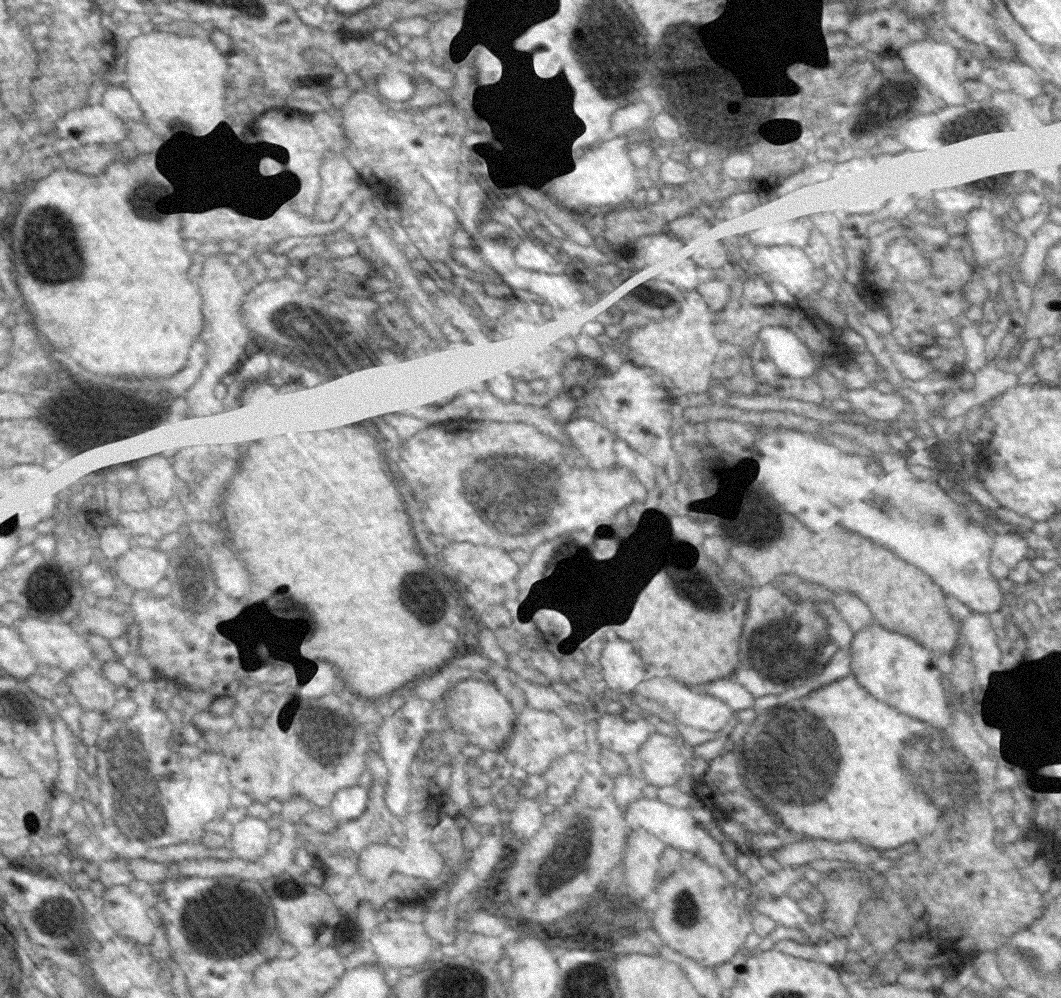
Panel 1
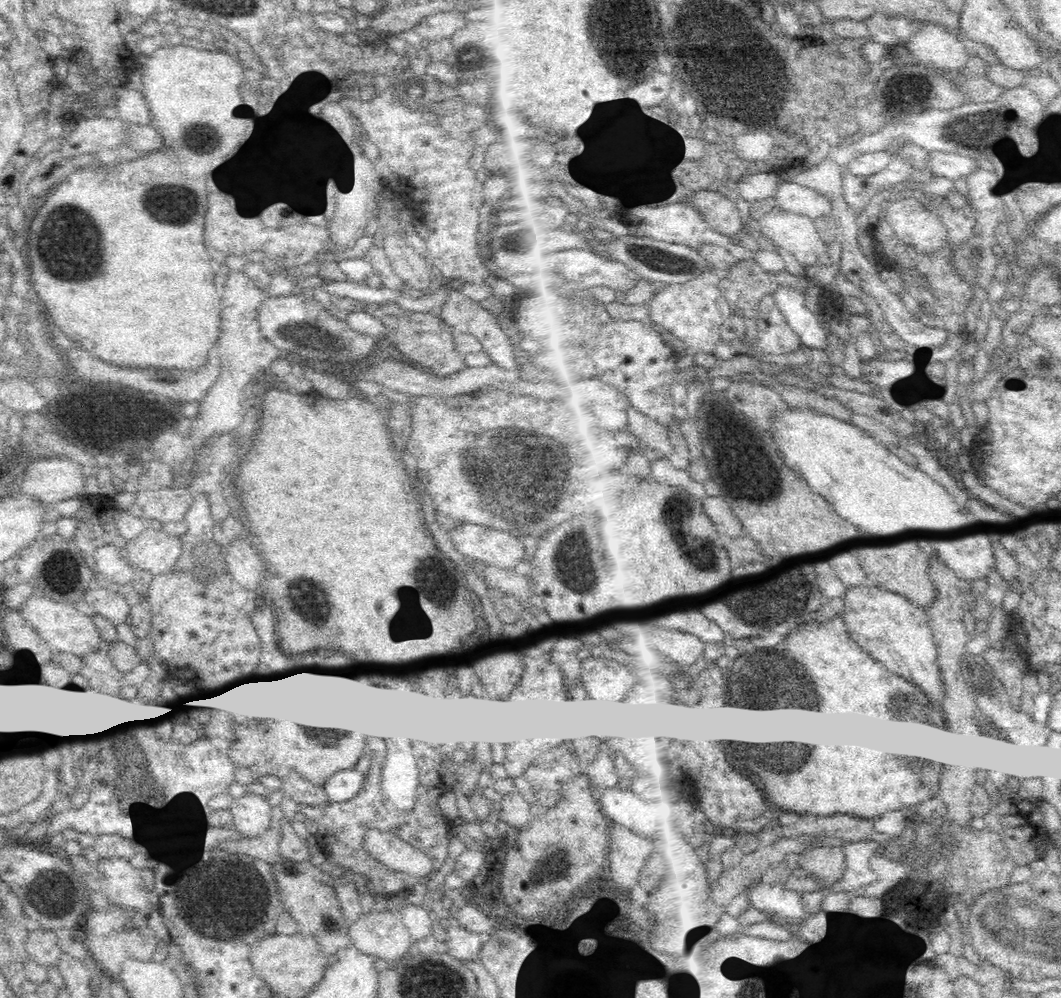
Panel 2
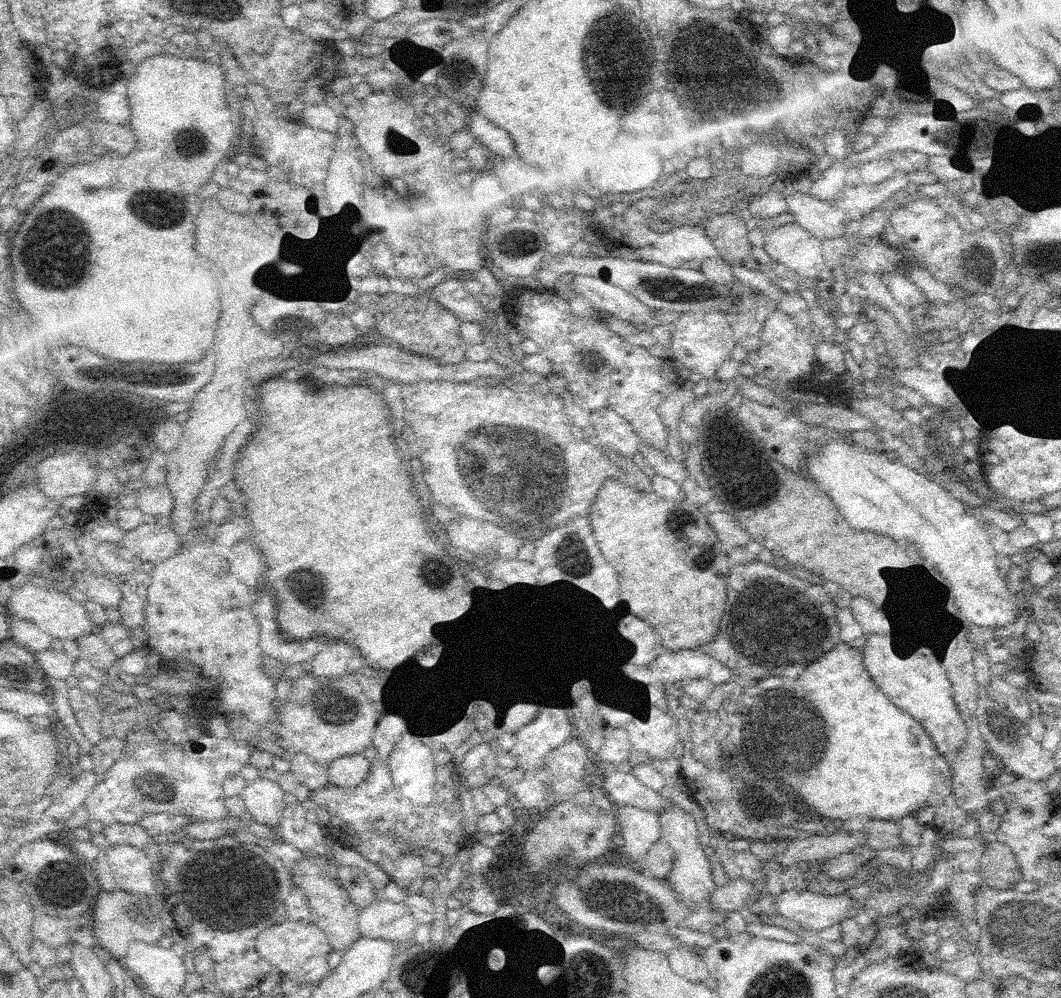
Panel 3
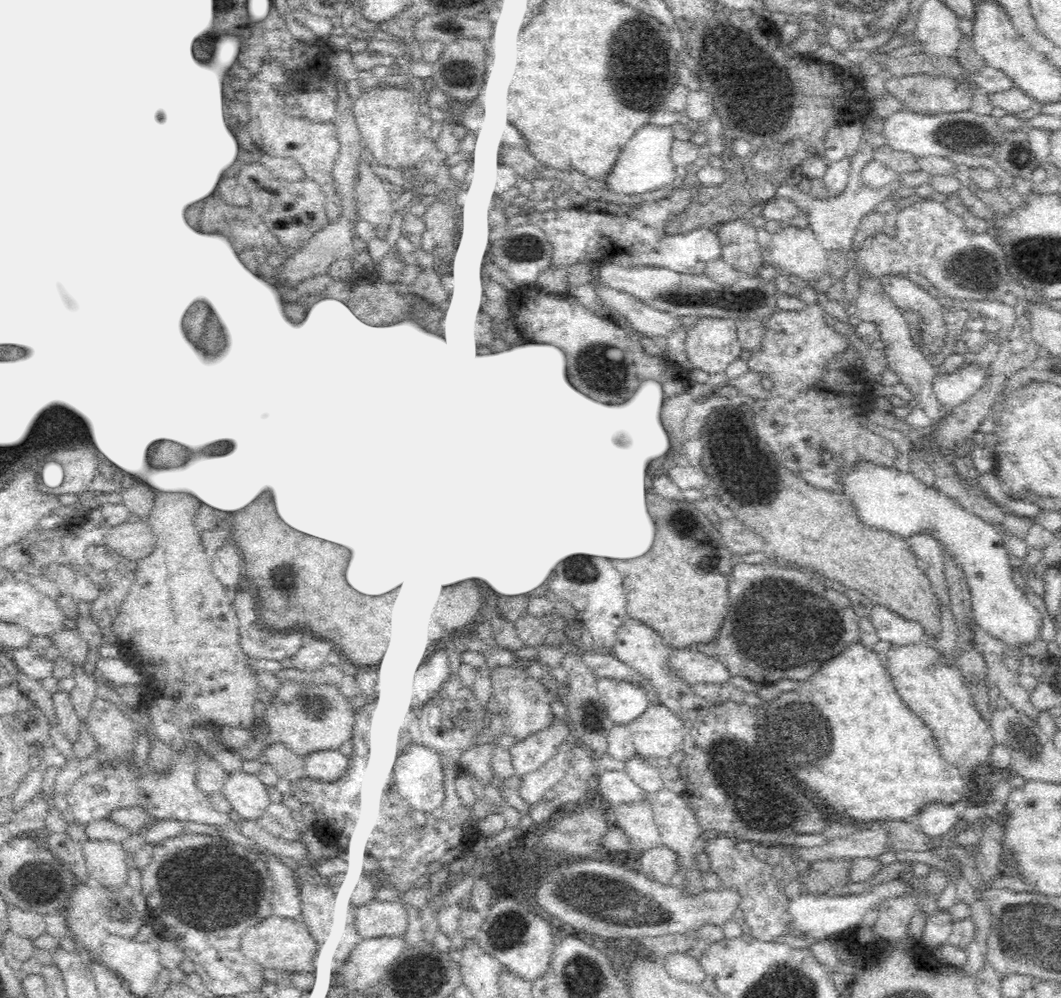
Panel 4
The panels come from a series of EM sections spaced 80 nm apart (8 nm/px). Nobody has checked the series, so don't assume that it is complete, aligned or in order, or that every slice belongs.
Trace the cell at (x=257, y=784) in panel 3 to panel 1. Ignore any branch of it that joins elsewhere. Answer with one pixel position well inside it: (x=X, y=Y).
(x=249, y=840)

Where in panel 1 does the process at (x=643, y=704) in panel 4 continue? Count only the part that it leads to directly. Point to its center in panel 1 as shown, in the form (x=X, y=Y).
(x=621, y=733)

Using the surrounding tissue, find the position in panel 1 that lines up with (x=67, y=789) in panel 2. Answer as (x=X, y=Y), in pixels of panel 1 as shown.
(x=71, y=813)

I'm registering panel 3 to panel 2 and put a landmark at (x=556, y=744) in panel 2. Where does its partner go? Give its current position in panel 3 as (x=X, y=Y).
(x=567, y=736)

